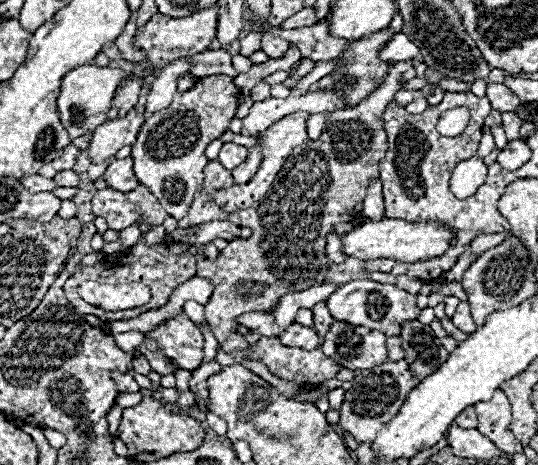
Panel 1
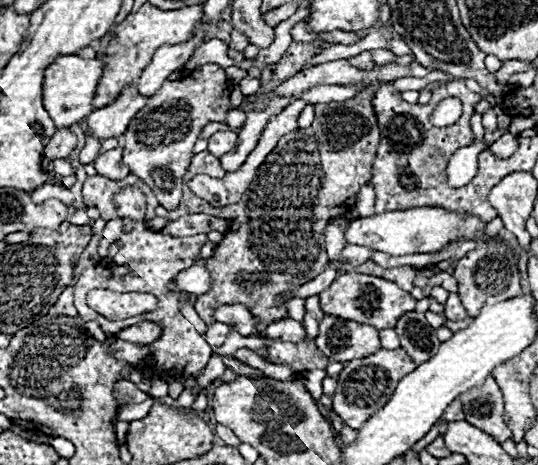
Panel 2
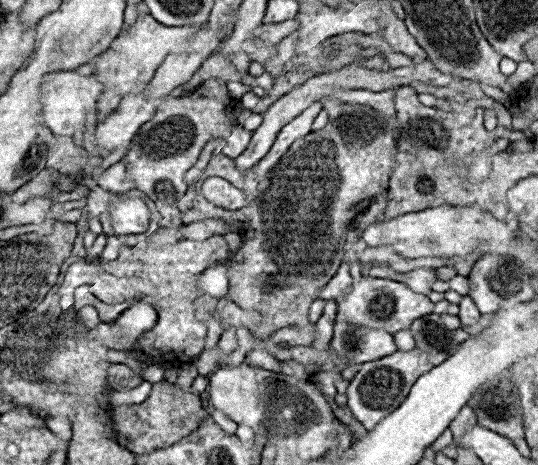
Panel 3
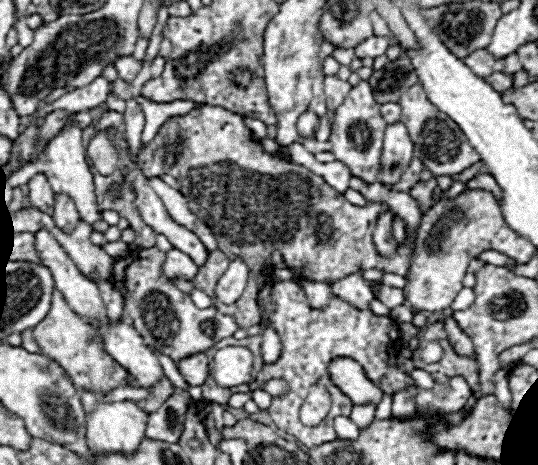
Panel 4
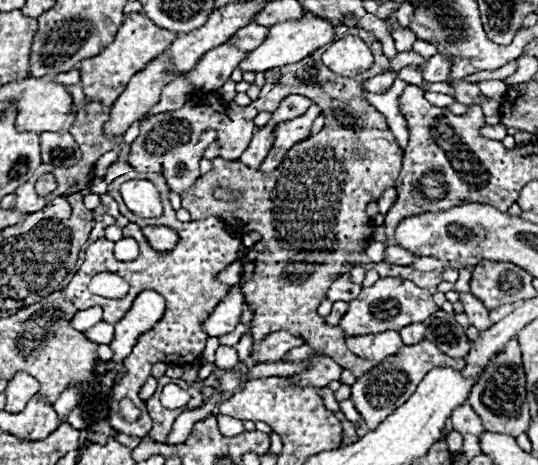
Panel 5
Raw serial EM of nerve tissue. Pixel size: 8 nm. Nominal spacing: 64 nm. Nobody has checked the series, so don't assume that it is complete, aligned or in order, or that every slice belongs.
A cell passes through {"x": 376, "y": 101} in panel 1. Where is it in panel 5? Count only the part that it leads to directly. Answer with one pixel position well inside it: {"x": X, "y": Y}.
{"x": 311, "y": 212}

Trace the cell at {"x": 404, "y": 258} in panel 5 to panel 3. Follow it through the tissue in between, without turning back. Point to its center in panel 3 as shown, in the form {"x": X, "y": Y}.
{"x": 381, "y": 255}

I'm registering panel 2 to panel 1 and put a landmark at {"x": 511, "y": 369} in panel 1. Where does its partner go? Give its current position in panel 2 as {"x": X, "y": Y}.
{"x": 502, "y": 360}

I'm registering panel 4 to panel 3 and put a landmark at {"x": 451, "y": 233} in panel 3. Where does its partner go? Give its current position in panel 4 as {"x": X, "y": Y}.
{"x": 292, "y": 58}

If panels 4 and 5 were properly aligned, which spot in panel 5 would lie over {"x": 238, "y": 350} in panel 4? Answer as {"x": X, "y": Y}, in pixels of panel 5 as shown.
{"x": 159, "y": 204}

